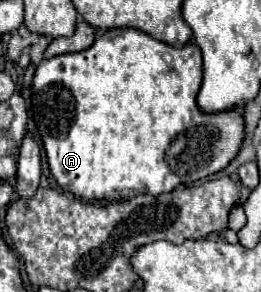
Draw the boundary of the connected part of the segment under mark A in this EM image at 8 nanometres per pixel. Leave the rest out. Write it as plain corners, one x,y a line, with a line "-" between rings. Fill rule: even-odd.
109,29
105,35
97,37
95,43
79,53
65,53
51,59
43,59
37,65
35,77
33,77
33,97
31,97
31,113
39,127
43,147
47,153
49,169
55,177
55,181
69,193
83,197
83,199
107,199
107,201
121,201
131,199
139,193
151,193
161,195
173,191
177,185
191,185
199,179
205,179
209,173
223,171
237,155
243,145
245,137
245,119
243,119
243,107
233,107
221,113
205,113
197,105
197,93
201,87
201,53
199,47
189,41
183,49
175,49
171,45
165,45
151,35
137,31
137,29

